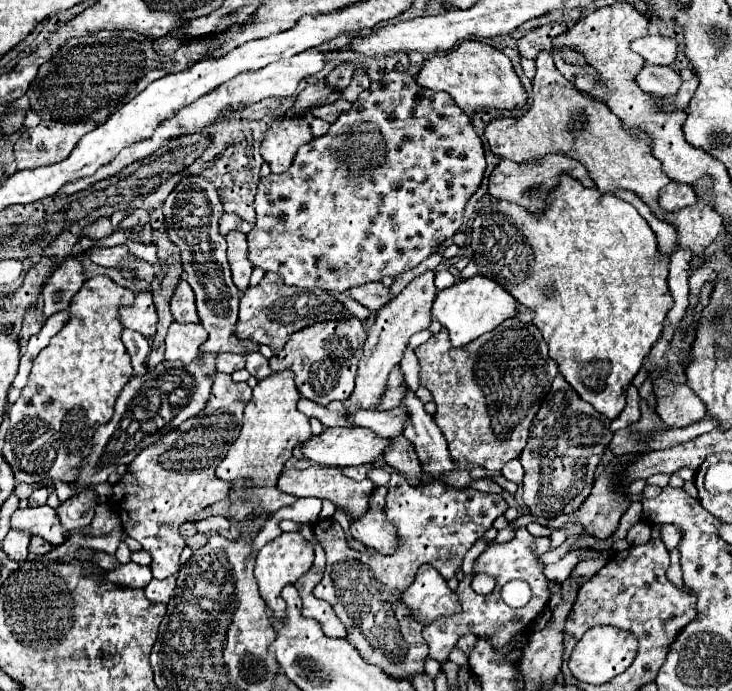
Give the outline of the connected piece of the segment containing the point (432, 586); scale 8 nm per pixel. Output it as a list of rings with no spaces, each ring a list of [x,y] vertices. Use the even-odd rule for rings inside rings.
[[[423,565],[413,585],[403,593],[403,603],[413,611],[413,617],[423,625],[437,617],[451,617],[461,611],[457,593],[447,587],[447,581],[437,569]]]

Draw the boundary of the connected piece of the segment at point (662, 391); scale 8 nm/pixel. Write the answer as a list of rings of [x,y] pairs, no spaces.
[[[657,378],[653,381],[653,390],[656,396],[660,396],[658,398],[657,415],[669,427],[673,427],[673,429],[687,427],[687,425],[691,425],[691,423],[695,423],[695,421],[701,419],[701,411],[705,411],[705,405],[703,405],[703,401],[687,385],[676,385],[662,378]]]

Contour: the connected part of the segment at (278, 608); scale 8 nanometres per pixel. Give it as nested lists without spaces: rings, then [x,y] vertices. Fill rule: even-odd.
[[[283,533],[275,541],[269,541],[257,555],[255,565],[255,579],[259,583],[261,597],[265,599],[267,607],[273,611],[277,619],[285,619],[285,601],[281,599],[281,589],[285,585],[293,585],[309,567],[313,565],[313,543],[303,539],[299,533]]]

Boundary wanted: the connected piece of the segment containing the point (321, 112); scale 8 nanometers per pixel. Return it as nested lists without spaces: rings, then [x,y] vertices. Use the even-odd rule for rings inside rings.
[[[335,101],[335,103],[331,103],[331,105],[313,107],[313,109],[311,109],[311,115],[313,115],[313,117],[319,117],[319,119],[327,119],[329,123],[335,123],[341,113],[349,111],[349,107],[351,107],[351,103],[347,103],[347,101]]]

